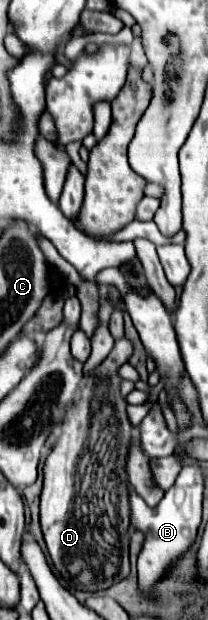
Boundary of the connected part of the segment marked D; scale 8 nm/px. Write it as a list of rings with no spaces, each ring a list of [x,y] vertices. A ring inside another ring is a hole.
[[[125,337],[115,339],[115,347],[109,357],[83,379],[81,399],[77,399],[77,407],[69,407],[69,415],[65,415],[65,423],[61,425],[63,433],[43,467],[45,479],[39,505],[41,531],[55,569],[67,587],[75,591],[105,591],[115,585],[115,581],[129,575],[129,491],[125,475],[125,451],[129,449],[131,423],[125,413],[127,403],[119,395],[121,379],[117,377],[117,369],[127,363],[131,355],[133,343]]]

